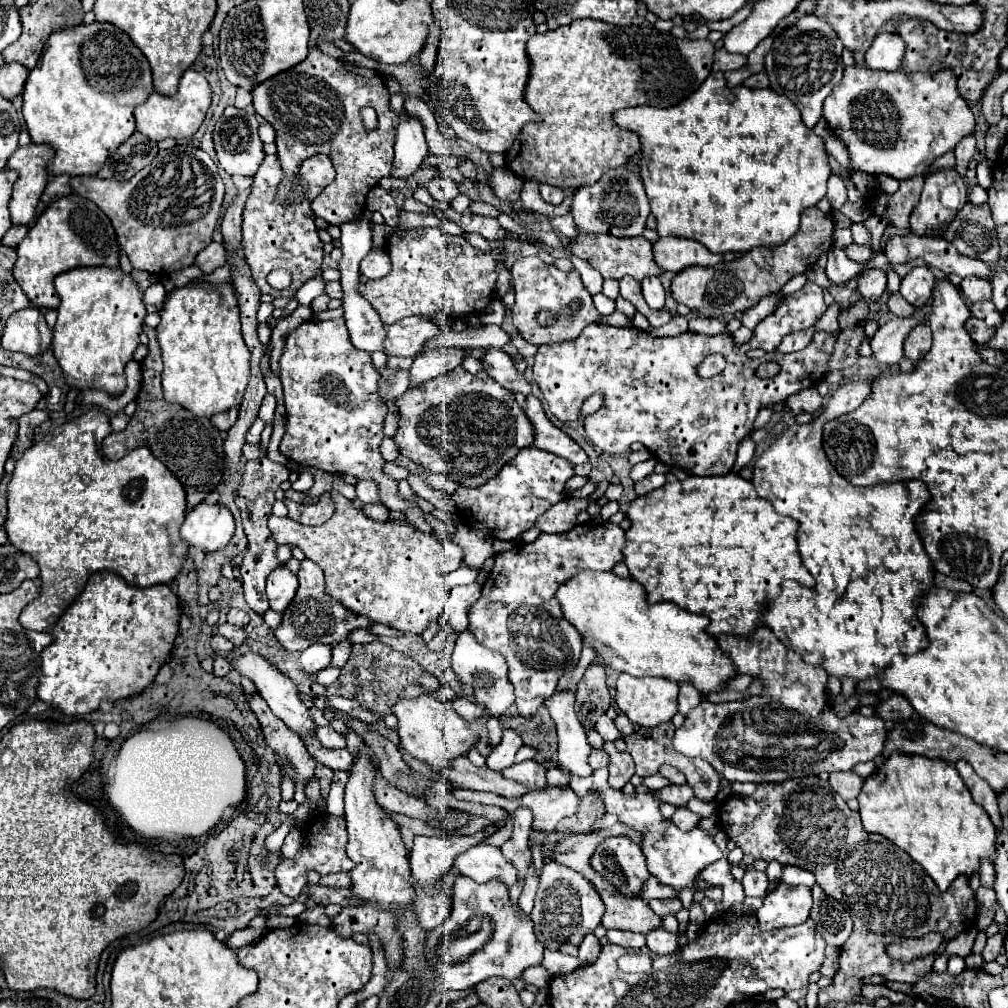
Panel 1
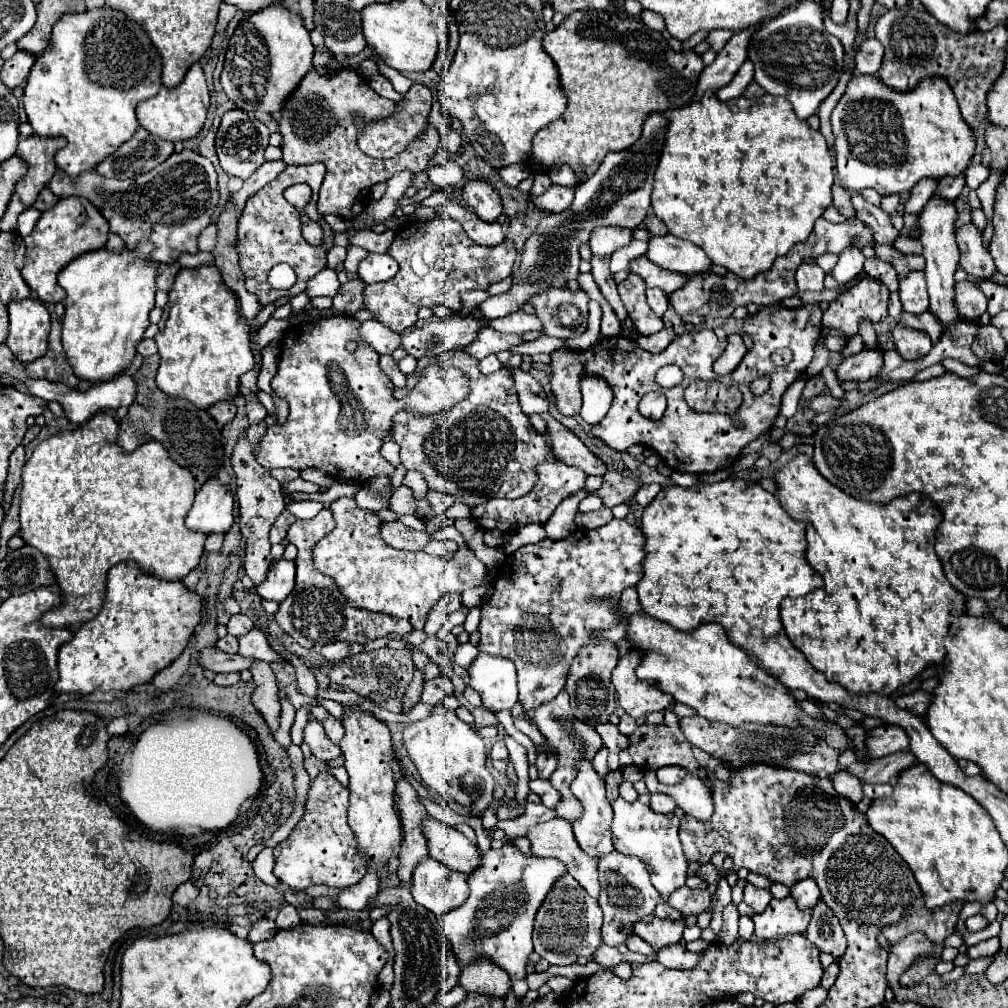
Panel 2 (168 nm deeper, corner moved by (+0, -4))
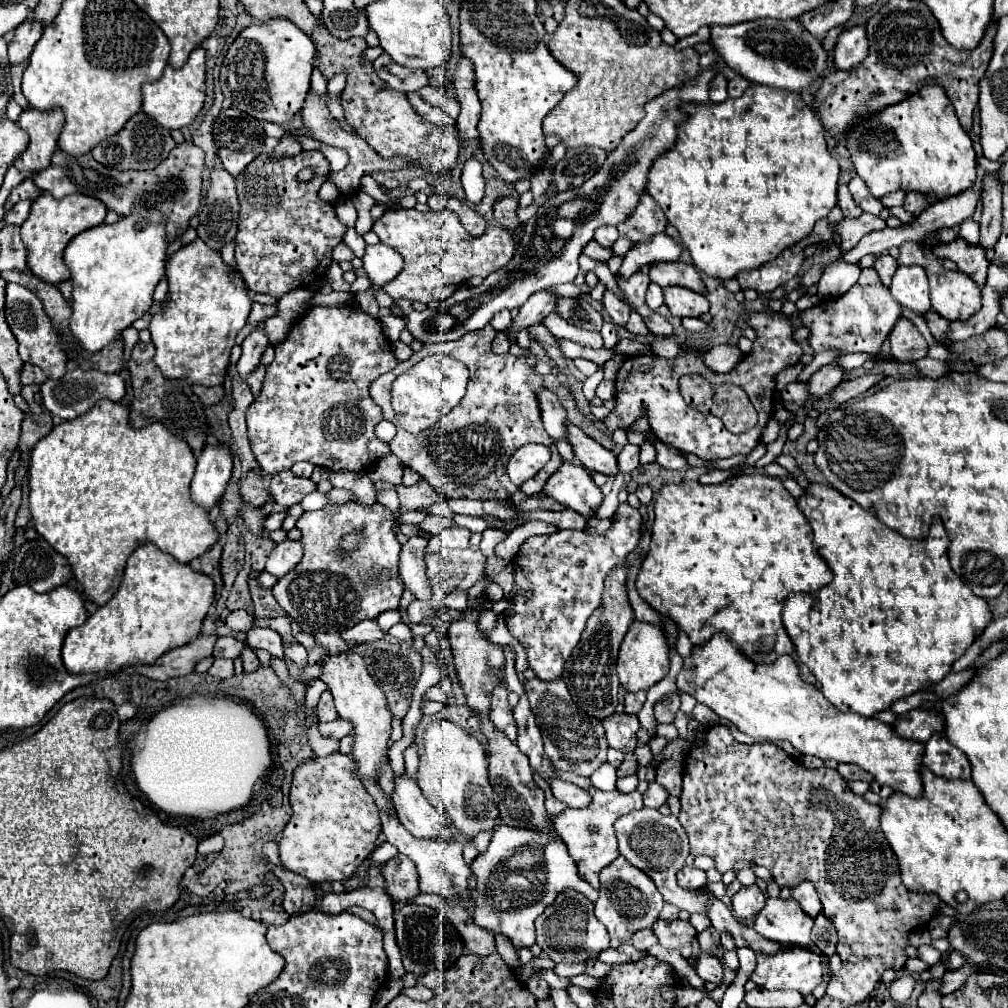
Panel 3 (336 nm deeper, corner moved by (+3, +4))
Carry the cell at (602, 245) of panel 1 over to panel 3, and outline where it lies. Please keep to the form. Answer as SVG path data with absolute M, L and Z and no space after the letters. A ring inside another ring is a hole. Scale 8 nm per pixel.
M653 262L649 266L649 278L655 280L655 284L659 284L661 288L683 286L697 292L705 292L705 286L695 266L685 262Z

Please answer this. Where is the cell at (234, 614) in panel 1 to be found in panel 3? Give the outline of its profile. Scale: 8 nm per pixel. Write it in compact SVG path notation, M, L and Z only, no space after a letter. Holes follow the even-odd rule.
M233 610L227 618L225 618L225 624L233 630L233 632L247 632L253 628L255 624L255 618L251 614L247 614L245 610Z

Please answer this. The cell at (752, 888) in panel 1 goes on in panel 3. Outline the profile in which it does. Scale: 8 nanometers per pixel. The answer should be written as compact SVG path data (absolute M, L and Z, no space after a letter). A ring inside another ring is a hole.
M757 884L741 888L733 896L733 910L739 918L751 918L765 906L765 894Z

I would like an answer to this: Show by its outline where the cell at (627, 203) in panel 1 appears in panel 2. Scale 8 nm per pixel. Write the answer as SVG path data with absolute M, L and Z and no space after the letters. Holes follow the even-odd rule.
M612 226L596 228L596 230L592 230L592 236L590 236L590 248L594 254L590 260L592 276L620 322L624 322L628 318L628 312L626 312L622 300L618 298L616 282L612 280L608 264L610 264L612 252L630 242L632 242L632 230L622 230L622 228L612 228Z

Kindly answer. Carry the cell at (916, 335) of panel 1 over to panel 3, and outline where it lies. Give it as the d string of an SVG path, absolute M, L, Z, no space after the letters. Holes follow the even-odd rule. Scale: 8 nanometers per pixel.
M899 318L899 322L893 326L889 334L889 340L891 340L891 356L899 362L913 362L927 356L929 350L927 340L907 318Z

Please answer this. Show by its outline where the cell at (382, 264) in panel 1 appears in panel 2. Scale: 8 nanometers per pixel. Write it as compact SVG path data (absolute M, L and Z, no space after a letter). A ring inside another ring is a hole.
M368 254L358 264L358 274L366 284L386 282L398 272L398 262L388 254Z

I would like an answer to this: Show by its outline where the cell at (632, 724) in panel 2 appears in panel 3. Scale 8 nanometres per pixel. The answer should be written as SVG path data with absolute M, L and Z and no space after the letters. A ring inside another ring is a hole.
M637 692L637 694L627 694L625 696L625 714L639 714L643 702L645 702L647 692Z

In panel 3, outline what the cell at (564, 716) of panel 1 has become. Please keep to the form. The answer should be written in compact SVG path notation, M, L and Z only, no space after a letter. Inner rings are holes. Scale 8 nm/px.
M589 786L587 791L591 796L589 806L585 806L585 808L567 808L561 814L557 814L553 818L553 822L555 822L555 828L557 828L559 836L561 836L561 840L567 844L569 854L575 860L579 872L585 876L585 880L593 888L599 888L599 872L619 856L613 826L615 820L625 812L641 808L643 798L641 798L641 794L637 790L628 794L621 794L618 790L603 792L603 790L595 788L595 786Z

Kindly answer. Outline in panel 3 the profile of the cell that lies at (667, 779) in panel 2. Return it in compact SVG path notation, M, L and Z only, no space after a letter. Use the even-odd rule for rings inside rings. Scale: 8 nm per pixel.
M665 760L657 766L655 782L659 782L663 788L669 790L669 794L679 796L681 794L681 778L683 778L683 764L677 760Z

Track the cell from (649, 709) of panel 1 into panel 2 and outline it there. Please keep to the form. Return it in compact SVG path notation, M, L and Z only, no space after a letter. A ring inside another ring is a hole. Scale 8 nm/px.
M632 648L626 656L620 658L614 674L612 674L612 682L614 688L618 692L618 700L620 706L626 710L626 714L640 718L658 710L666 710L674 698L670 698L670 694L662 694L662 690L648 680L640 680L636 678L636 666L640 664L642 654Z

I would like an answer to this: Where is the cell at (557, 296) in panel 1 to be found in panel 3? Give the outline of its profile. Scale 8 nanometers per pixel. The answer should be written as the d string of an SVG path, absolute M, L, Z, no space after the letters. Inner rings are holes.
M559 298L559 302L555 302L555 312L569 324L591 332L599 332L603 324L603 316L591 304L583 304L577 298Z

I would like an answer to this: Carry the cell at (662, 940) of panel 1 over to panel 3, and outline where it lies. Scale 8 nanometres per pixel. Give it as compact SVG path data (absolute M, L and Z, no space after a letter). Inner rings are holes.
M699 952L695 956L695 966L693 970L707 982L713 982L713 984L719 984L721 978L723 978L723 966L719 964L719 960L711 954L705 954L705 952Z

